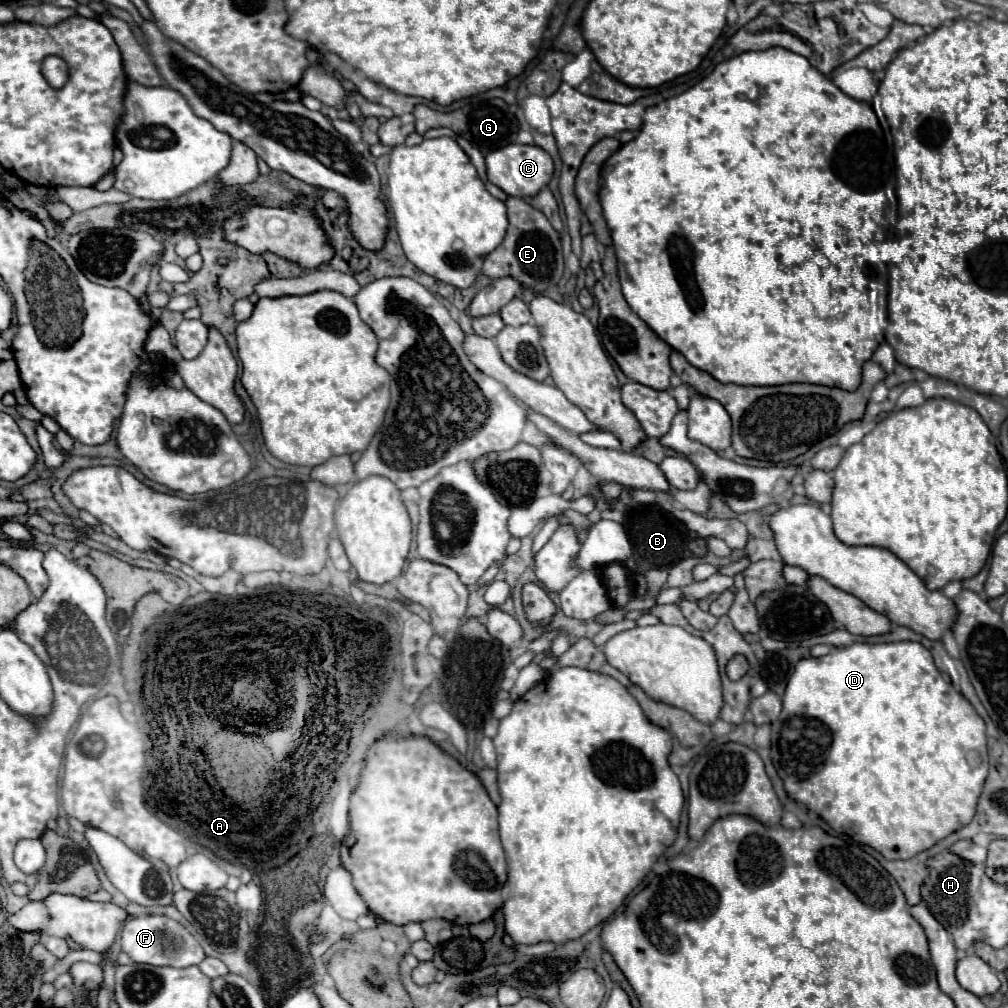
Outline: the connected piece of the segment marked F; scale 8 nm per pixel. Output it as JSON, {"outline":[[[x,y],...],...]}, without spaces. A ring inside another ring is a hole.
{"outline":[[[134,916],[128,918],[120,932],[120,948],[140,964],[152,964],[152,966],[174,966],[174,968],[186,968],[192,964],[200,964],[206,956],[198,940],[176,920],[170,920],[166,916]]]}

